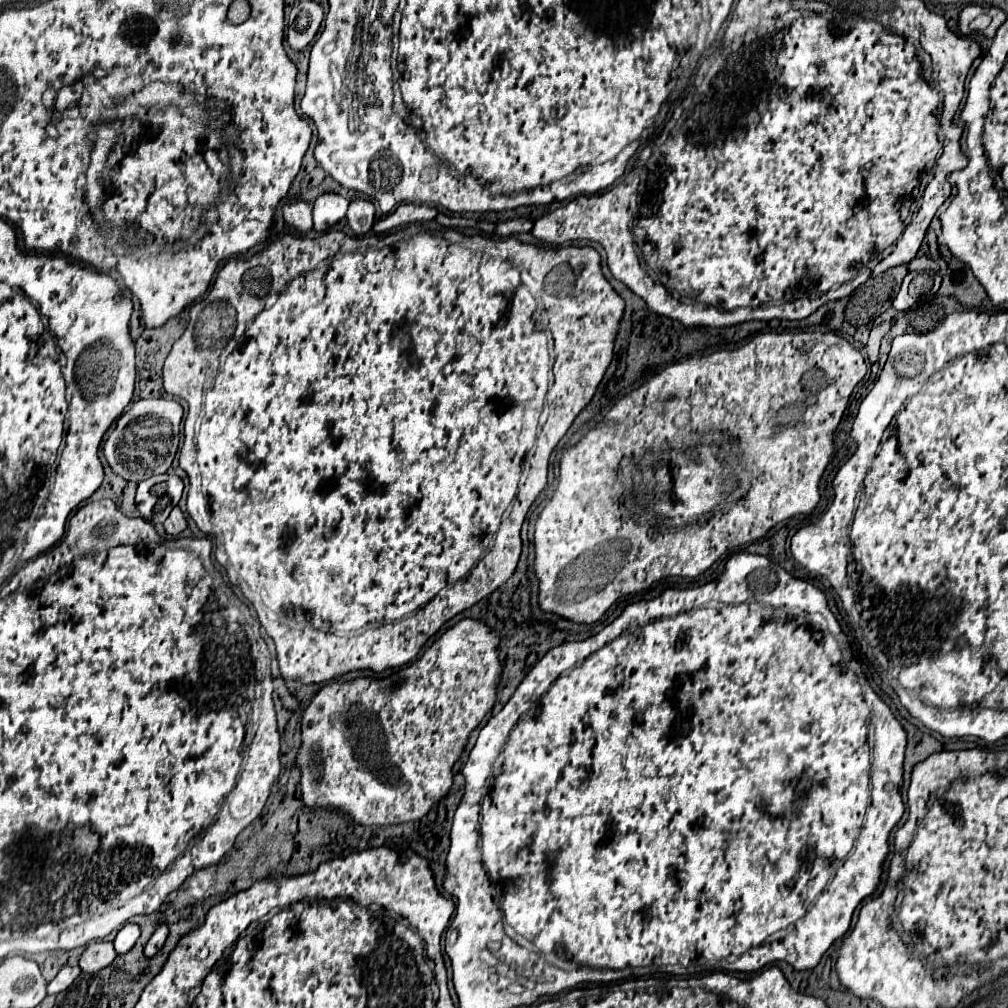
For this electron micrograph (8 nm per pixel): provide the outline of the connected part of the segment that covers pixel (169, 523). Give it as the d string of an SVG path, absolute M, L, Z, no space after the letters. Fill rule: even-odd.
M175 506L163 526L165 526L165 532L167 532L169 536L177 536L177 534L181 534L181 532L187 528L187 520L185 520L183 512Z

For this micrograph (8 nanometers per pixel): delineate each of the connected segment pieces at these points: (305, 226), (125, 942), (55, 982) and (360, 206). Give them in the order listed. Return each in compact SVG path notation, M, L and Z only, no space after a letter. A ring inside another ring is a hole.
M303 200L299 202L291 202L283 206L283 218L285 222L295 228L297 232L309 232L313 228L313 214L311 214L311 206Z
M125 924L125 926L117 932L117 936L115 936L115 940L113 940L115 952L117 952L117 954L127 954L127 950L131 950L133 944L137 942L139 932L141 932L141 930L139 930L137 924Z
M63 966L63 968L59 970L59 974L49 982L47 992L49 992L49 994L59 994L59 992L67 990L67 988L73 984L73 980L79 976L79 972L81 972L79 966L75 966L75 968Z
M363 198L353 200L347 210L347 220L349 220L349 228L355 234L365 234L371 230L375 222L375 206Z

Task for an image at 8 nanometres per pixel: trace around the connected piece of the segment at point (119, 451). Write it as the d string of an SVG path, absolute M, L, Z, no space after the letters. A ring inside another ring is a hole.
M137 400L133 402L115 422L115 428L103 444L103 454L111 470L131 482L141 482L153 474L165 474L171 468L171 462L179 444L183 408L175 400Z

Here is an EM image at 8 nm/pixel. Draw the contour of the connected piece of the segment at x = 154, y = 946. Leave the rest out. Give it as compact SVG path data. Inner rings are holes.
M161 924L161 926L153 932L153 936L149 938L149 942L145 944L145 954L147 954L147 958L153 958L153 956L161 950L161 946L165 944L165 940L167 940L167 926Z

